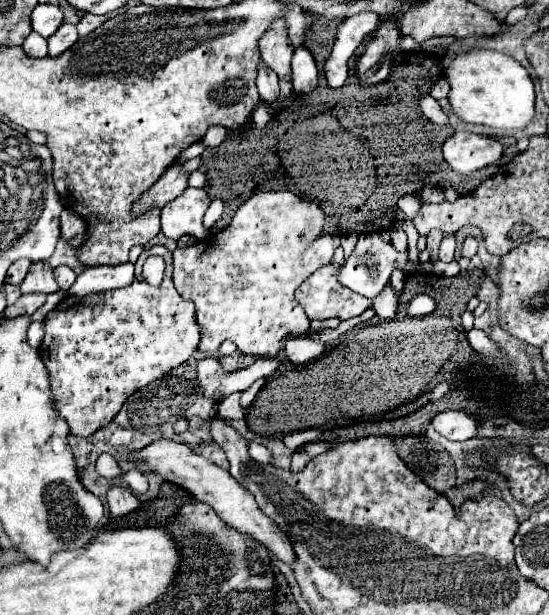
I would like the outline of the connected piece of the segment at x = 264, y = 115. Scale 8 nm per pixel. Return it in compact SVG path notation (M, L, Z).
M259 105L252 114L252 121L260 131L266 130L266 125L268 125L268 121L274 117L274 115L270 112L273 111L271 107L268 105Z

